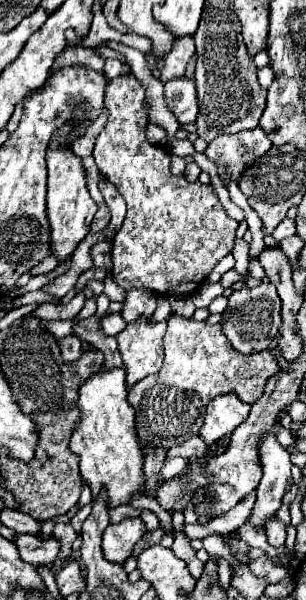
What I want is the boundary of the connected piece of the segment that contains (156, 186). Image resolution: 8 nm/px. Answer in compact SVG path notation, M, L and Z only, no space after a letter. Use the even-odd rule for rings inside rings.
M133 74L113 78L105 90L105 108L109 110L109 120L101 134L95 140L93 158L101 174L115 184L121 196L127 202L127 216L123 226L113 238L111 258L113 258L113 274L117 284L127 288L147 288L159 294L179 294L191 296L199 290L199 286L207 280L209 272L215 264L233 250L235 230L239 226L237 220L229 218L213 190L213 186L203 186L199 182L187 182L185 176L171 174L171 154L167 148L149 144L145 138L147 116L143 110L145 88L135 80Z

